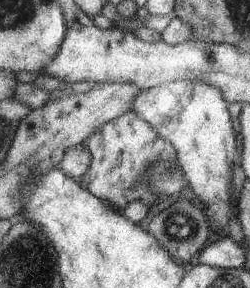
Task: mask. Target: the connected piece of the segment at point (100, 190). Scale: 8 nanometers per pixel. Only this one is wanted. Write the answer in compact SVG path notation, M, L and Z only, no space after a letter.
M132 110L97 129L81 145L91 155L89 169L83 175L83 187L103 202L107 201L117 207L119 212L123 212L131 201L141 200L150 208L163 199L141 181L145 171L157 165L157 161L165 161L171 173L175 173L175 169L179 167L177 151L173 145L162 139L149 123Z

